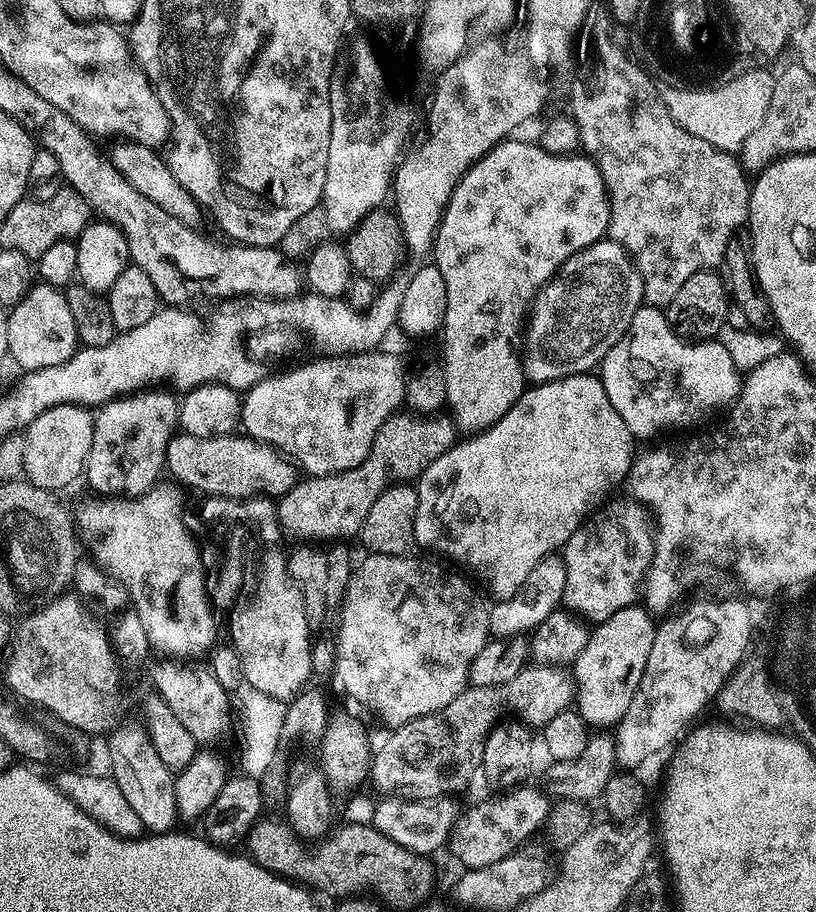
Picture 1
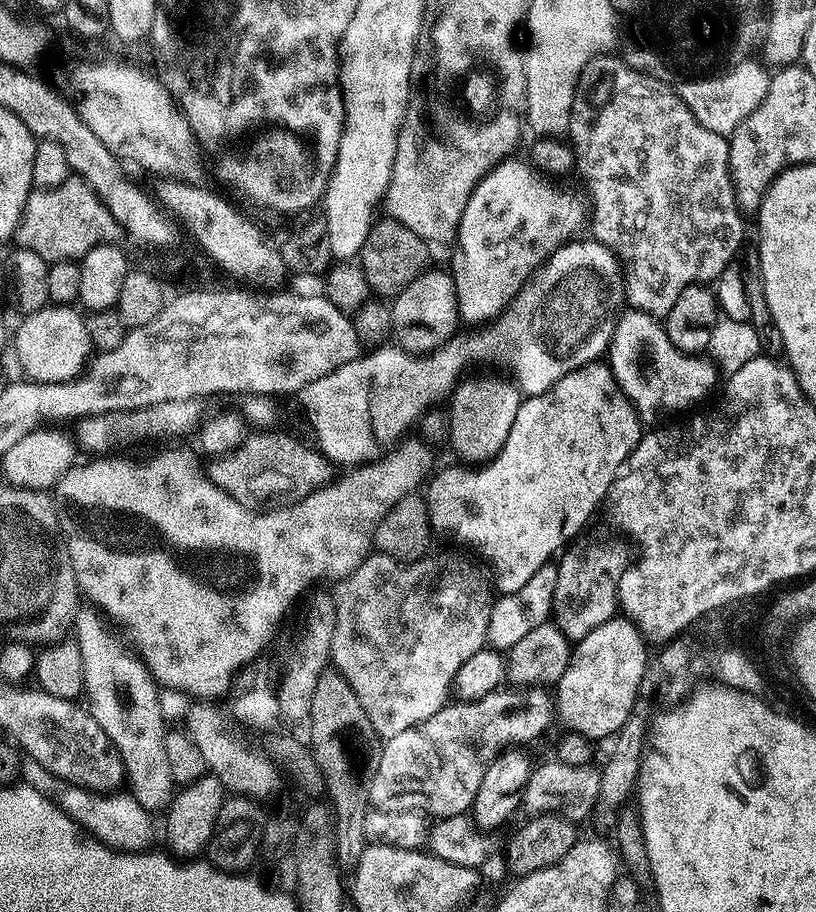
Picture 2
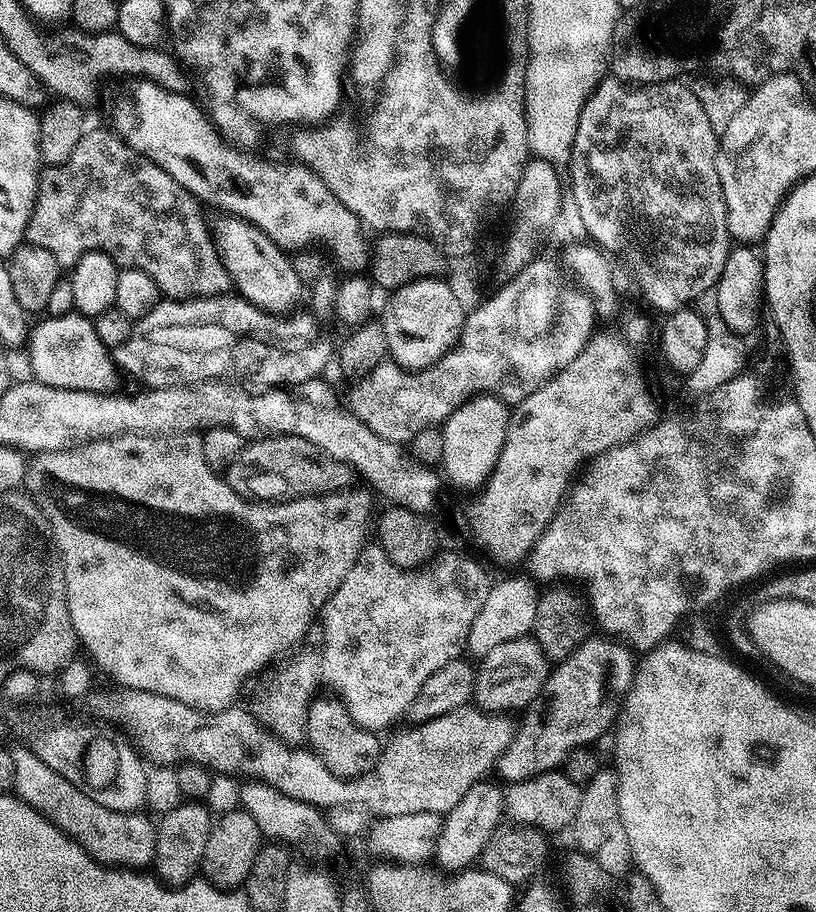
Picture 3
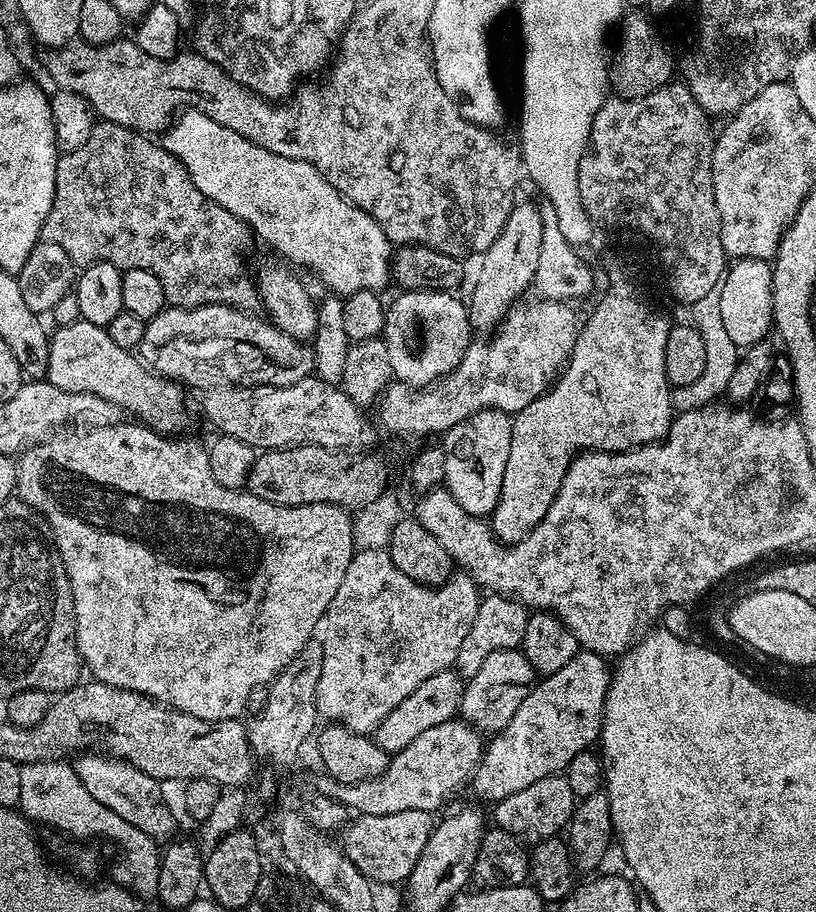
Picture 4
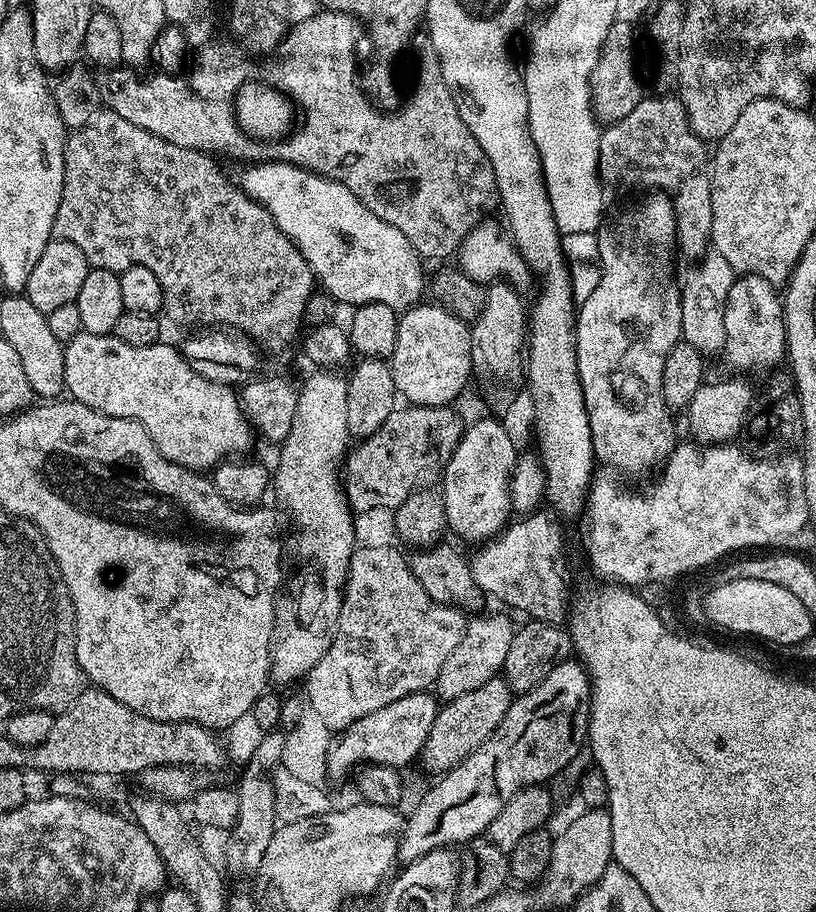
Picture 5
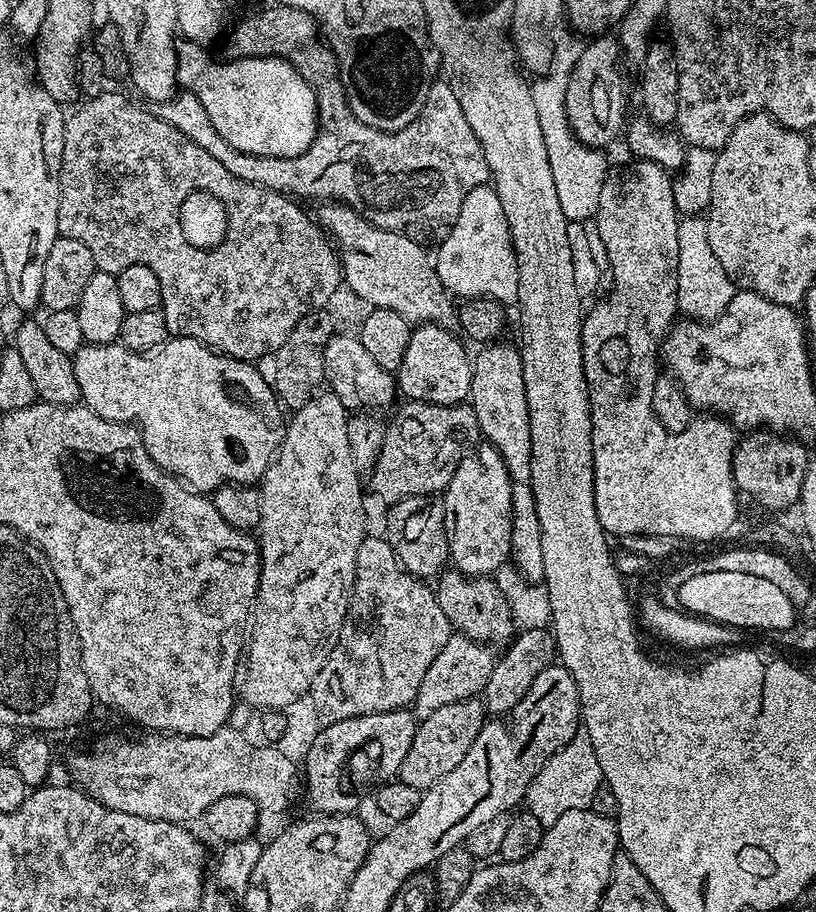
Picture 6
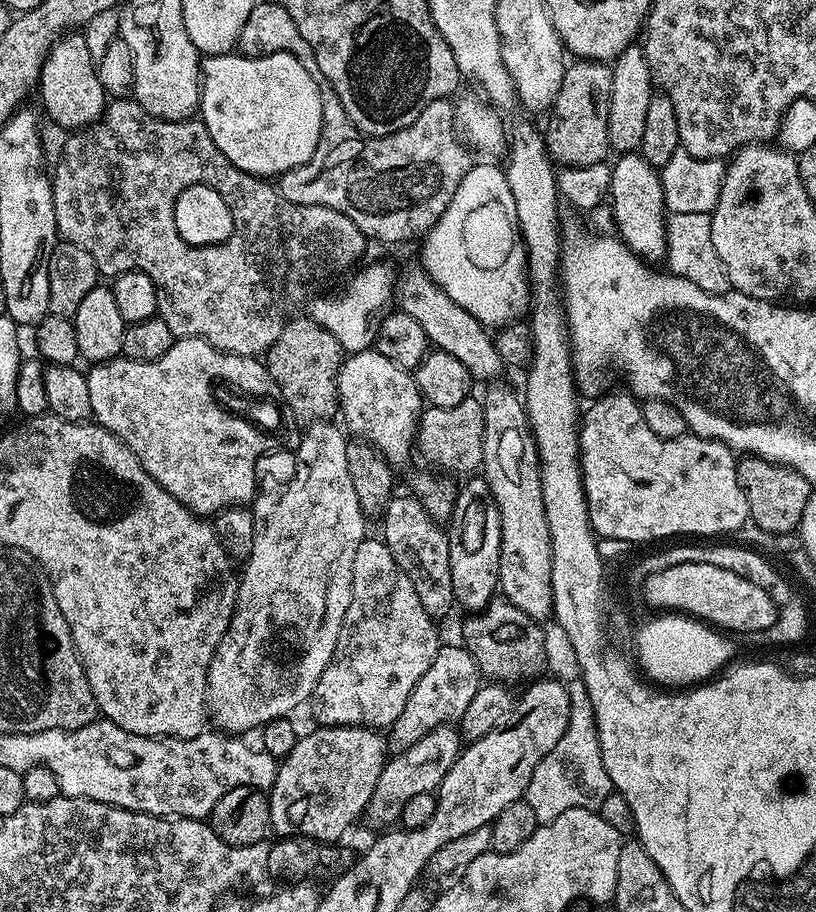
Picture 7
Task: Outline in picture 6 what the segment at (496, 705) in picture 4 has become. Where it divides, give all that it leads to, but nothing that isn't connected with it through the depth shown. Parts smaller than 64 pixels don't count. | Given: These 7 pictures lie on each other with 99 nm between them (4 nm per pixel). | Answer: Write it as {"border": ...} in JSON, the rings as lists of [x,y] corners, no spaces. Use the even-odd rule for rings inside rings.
{"border":[[[473,698],[454,702],[450,706],[441,706],[430,714],[430,718],[420,720],[416,725],[414,742],[410,742],[410,750],[406,758],[402,758],[402,766],[398,773],[401,784],[409,784],[421,790],[433,788],[438,781],[446,778],[462,758],[466,758],[466,750],[474,746],[474,738],[486,723],[486,705],[483,699]]]}

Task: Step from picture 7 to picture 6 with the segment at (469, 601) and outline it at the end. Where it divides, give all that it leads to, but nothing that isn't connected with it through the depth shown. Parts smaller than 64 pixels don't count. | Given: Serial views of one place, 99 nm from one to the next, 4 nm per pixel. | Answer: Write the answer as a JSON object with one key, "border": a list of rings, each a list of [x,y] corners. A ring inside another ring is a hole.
{"border":[[[481,442],[458,462],[442,493],[450,564],[466,578],[491,577],[512,554],[512,479],[492,444]]]}

